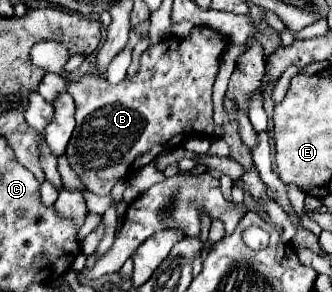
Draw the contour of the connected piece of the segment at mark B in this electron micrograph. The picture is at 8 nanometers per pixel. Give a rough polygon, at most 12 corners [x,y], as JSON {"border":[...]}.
{"border":[[217,30],[165,38],[133,78],[67,82],[67,160],[107,196],[163,150],[219,136]]}

